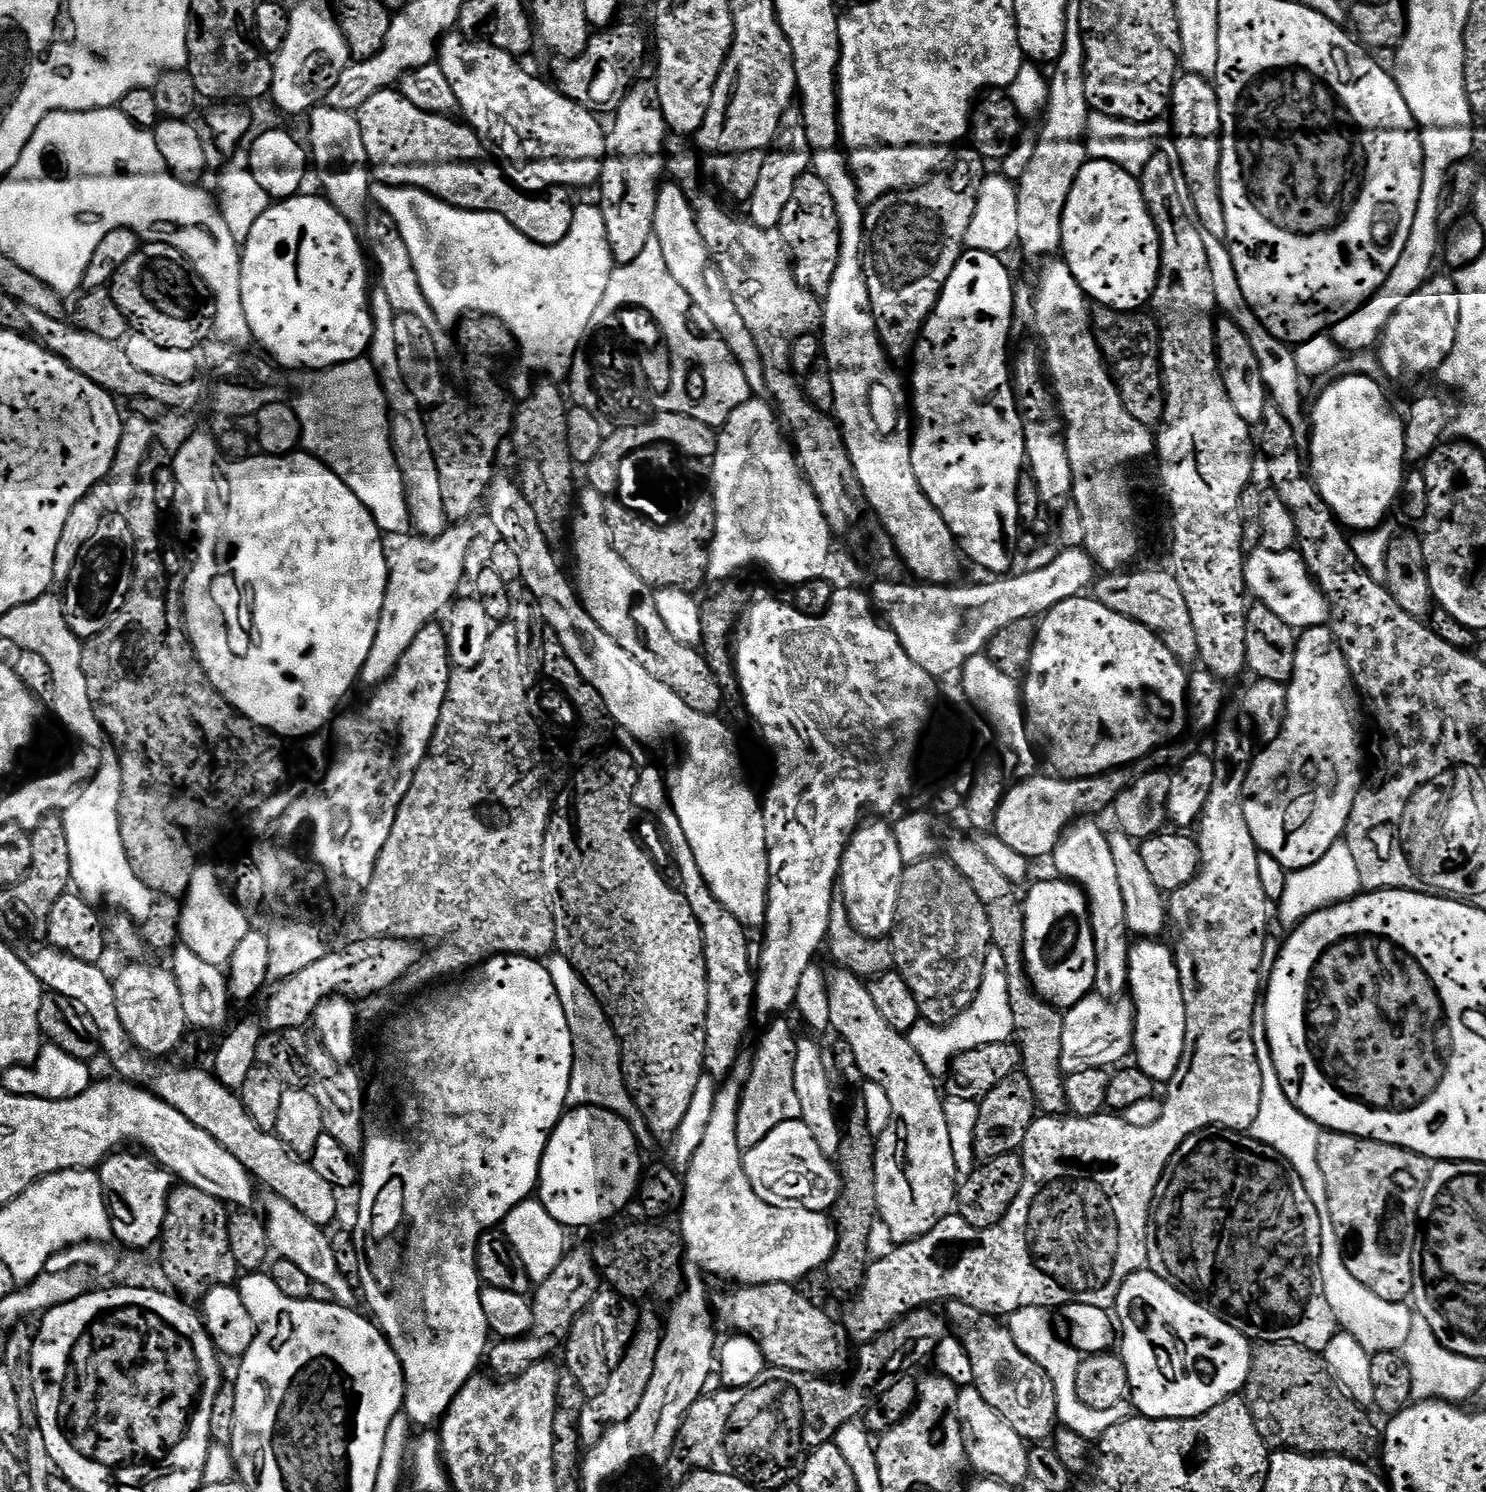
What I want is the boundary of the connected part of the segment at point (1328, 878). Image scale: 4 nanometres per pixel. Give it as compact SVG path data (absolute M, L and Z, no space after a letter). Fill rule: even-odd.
M1341 838L1314 862L1314 866L1297 868L1288 872L1286 878L1286 890L1282 890L1282 898L1278 902L1278 919L1285 929L1291 930L1300 921L1323 908L1329 908L1331 904L1341 904L1344 900L1350 900L1361 891L1358 866L1354 862L1354 854L1350 850L1347 840Z

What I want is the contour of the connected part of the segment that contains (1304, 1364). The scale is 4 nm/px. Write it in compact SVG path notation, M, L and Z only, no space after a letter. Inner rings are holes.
M1265 1340L1252 1349L1252 1365L1248 1382L1242 1389L1242 1395L1248 1401L1248 1408L1256 1420L1262 1438L1276 1450L1291 1450L1309 1454L1331 1454L1349 1456L1352 1460L1372 1462L1377 1459L1382 1444L1382 1432L1368 1417L1369 1409L1352 1399L1328 1370L1320 1352L1312 1352L1301 1344L1292 1344L1289 1340Z

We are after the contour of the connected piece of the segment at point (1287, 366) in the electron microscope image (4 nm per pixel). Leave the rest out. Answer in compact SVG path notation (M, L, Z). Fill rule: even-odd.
M1220 238L1206 239L1206 258L1210 258L1210 274L1214 277L1214 294L1216 295L1216 306L1229 319L1240 327L1250 338L1250 346L1254 346L1254 354L1258 354L1258 370L1262 370L1262 382L1268 391L1268 398L1271 404L1278 406L1278 411L1282 413L1282 418L1294 429L1296 445L1302 452L1311 447L1312 425L1306 410L1302 408L1302 375L1296 364L1295 349L1293 345L1284 344L1254 314L1250 302L1242 294L1242 286L1238 286L1238 274L1234 274L1234 262L1230 258L1230 250L1227 243Z

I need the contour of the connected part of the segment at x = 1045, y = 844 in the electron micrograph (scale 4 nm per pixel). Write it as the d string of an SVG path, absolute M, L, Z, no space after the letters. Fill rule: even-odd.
M1154 754L1140 757L1123 768L1113 768L1096 776L1065 778L1056 774L1034 774L1022 782L1012 785L997 810L993 826L994 834L1006 846L1018 852L1024 858L1051 857L1054 849L1069 826L1084 812L1098 808L1108 809L1116 802L1121 792L1130 787L1133 780L1155 771L1158 760Z

